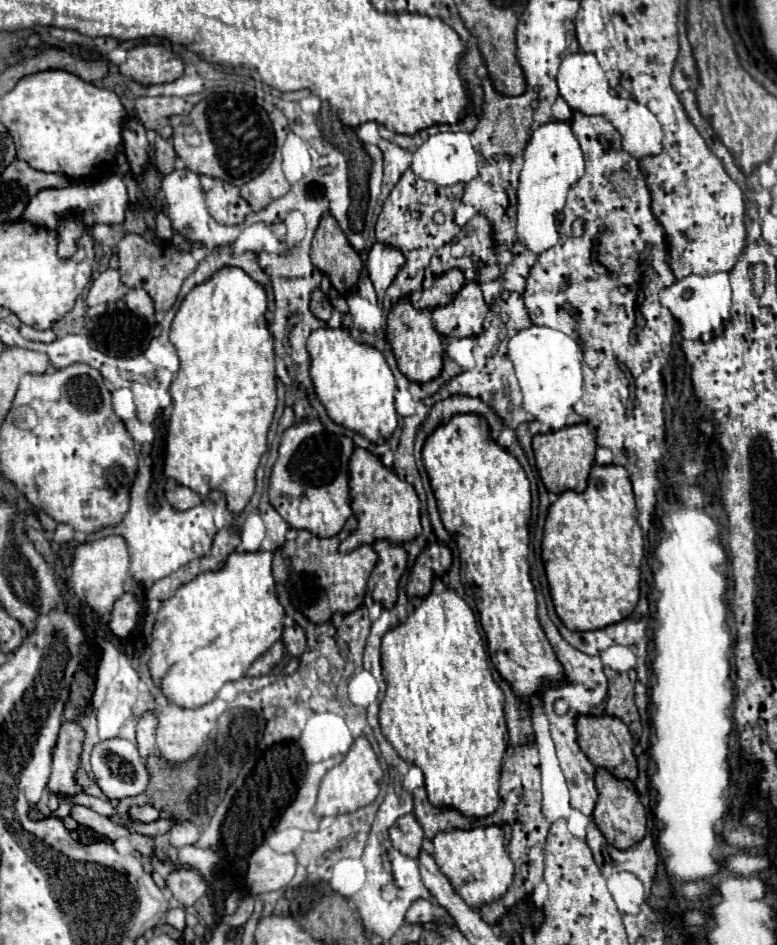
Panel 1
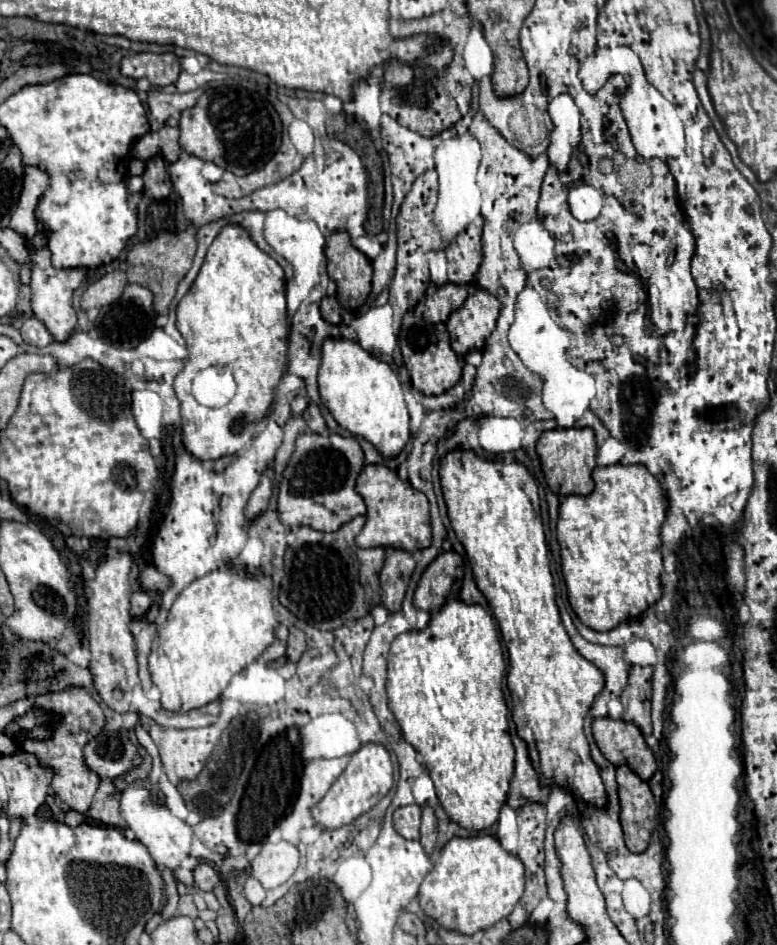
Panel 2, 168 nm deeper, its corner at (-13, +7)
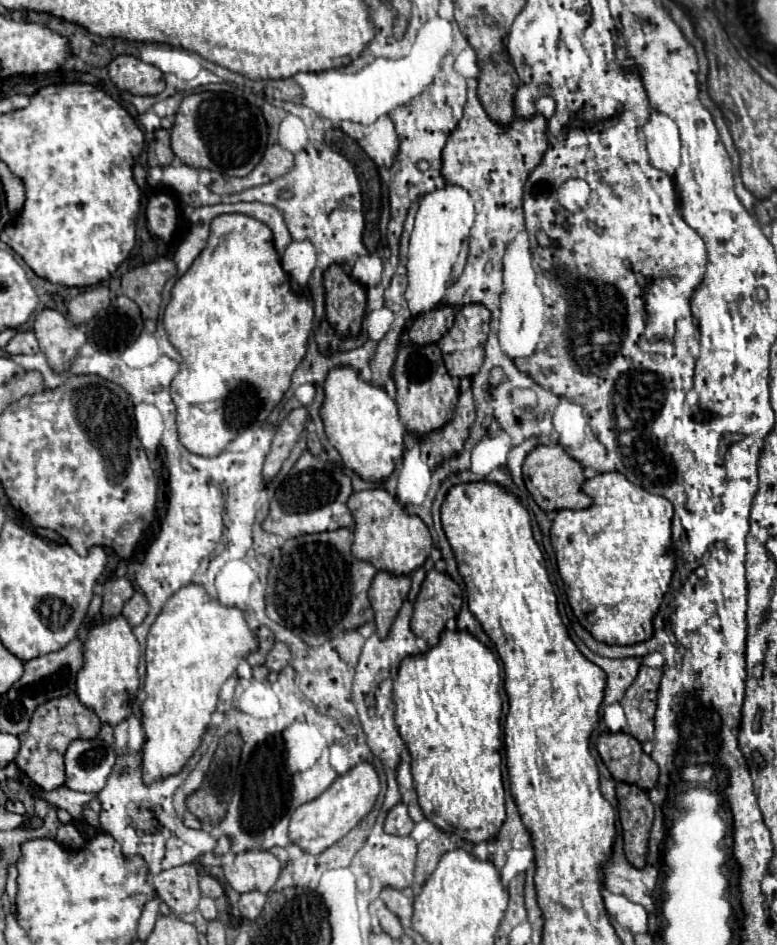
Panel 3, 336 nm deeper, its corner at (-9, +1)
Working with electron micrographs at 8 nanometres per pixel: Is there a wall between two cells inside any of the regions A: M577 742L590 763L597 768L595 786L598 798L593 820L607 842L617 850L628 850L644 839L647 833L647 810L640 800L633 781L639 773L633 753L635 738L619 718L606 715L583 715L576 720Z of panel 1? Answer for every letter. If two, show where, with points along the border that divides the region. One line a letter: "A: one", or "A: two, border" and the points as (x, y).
A: two, border (597, 769), (604, 767), (615, 777), (632, 781)

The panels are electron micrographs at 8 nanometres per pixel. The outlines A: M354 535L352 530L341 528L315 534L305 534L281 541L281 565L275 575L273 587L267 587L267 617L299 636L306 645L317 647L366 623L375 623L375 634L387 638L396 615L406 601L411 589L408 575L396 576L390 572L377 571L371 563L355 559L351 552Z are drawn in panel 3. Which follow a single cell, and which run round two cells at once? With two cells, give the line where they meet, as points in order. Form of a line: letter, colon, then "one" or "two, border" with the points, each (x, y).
A: two, border (378, 572), (374, 575), (367, 592), (374, 621)

